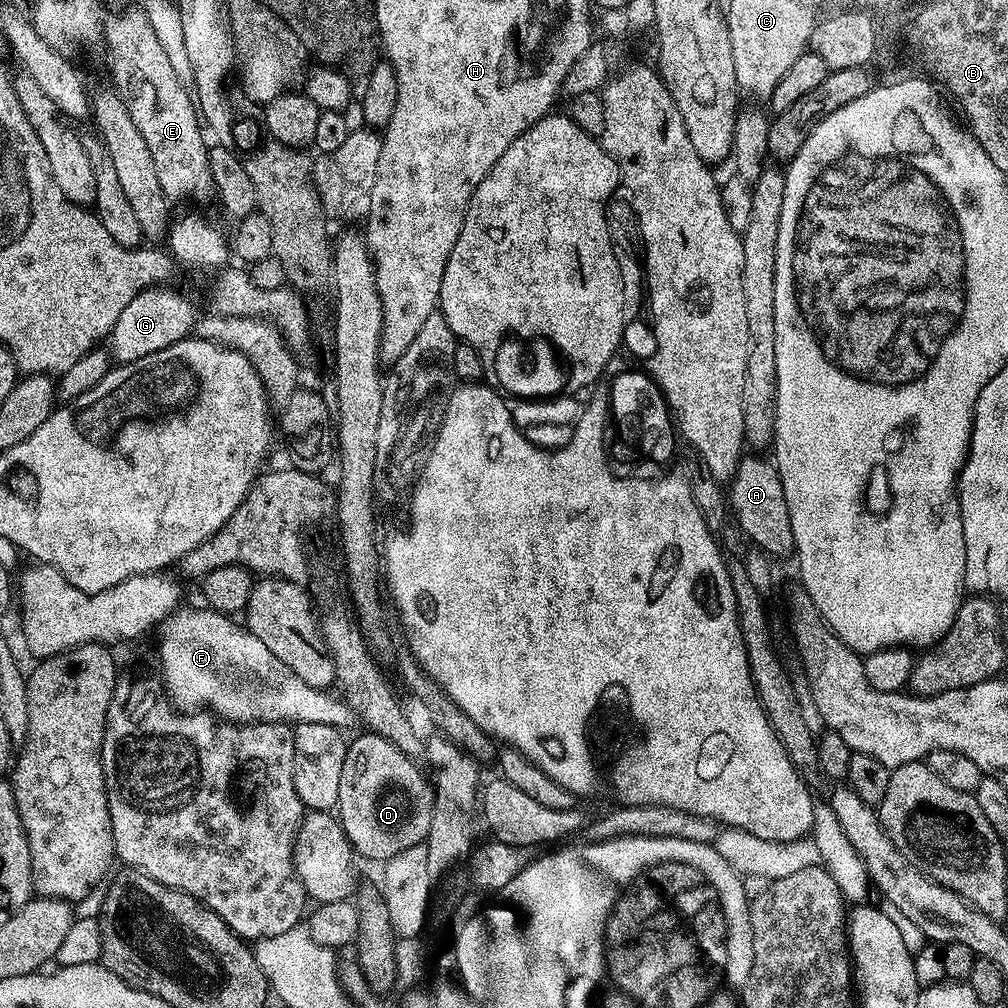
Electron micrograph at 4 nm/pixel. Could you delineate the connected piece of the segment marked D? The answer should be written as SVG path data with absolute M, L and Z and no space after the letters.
M363 735L348 744L336 808L353 849L368 860L383 862L427 841L434 789L429 777L420 773L416 765L419 763L413 757L398 750L385 736Z

